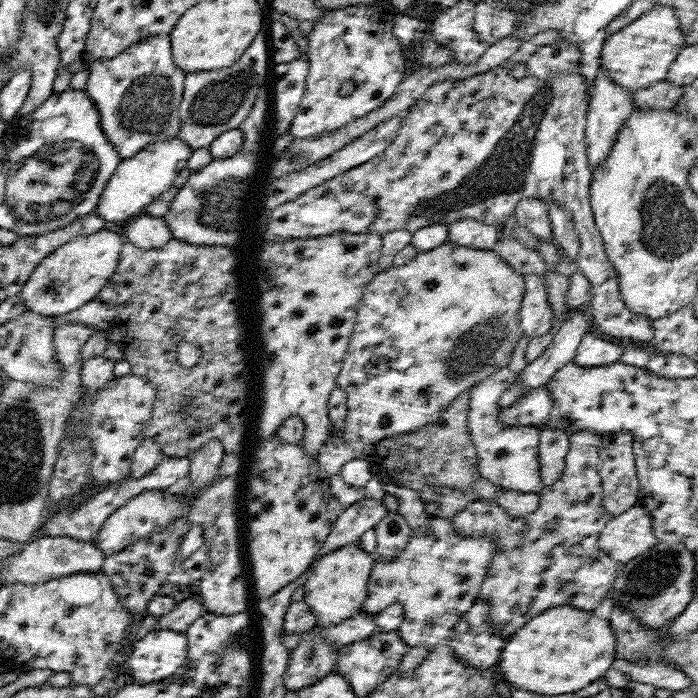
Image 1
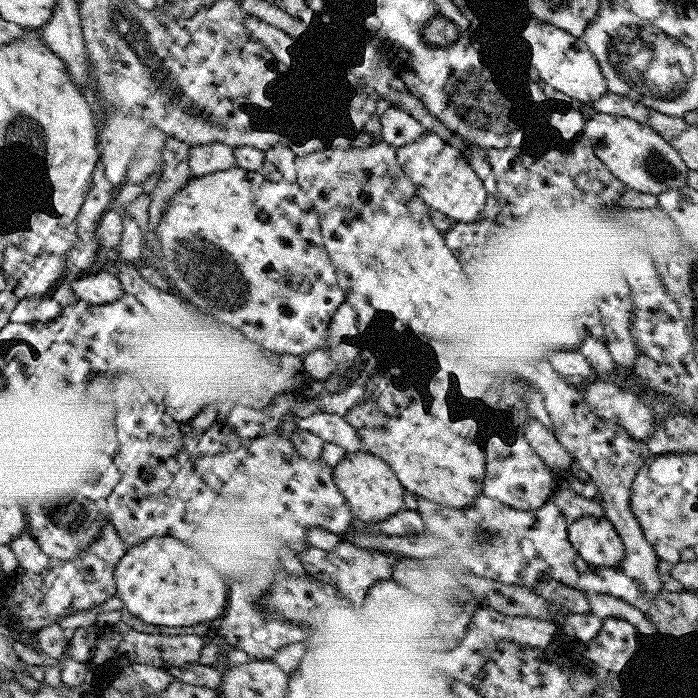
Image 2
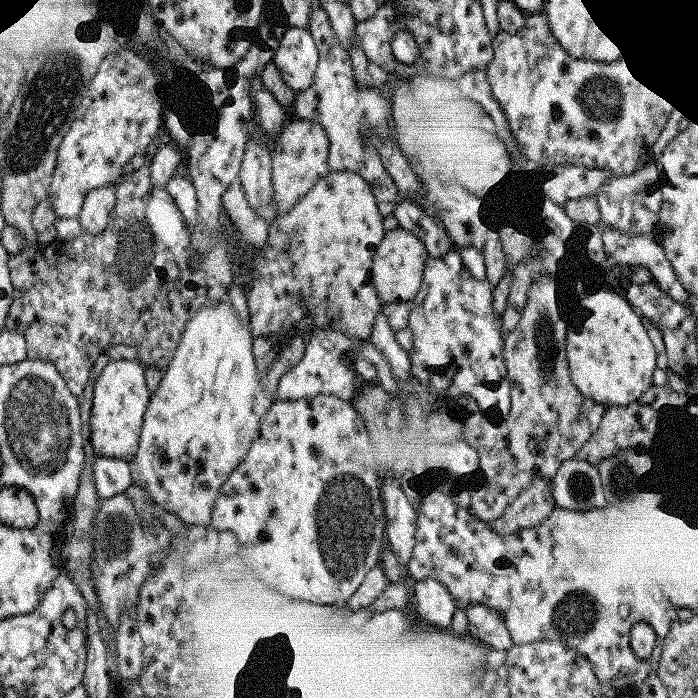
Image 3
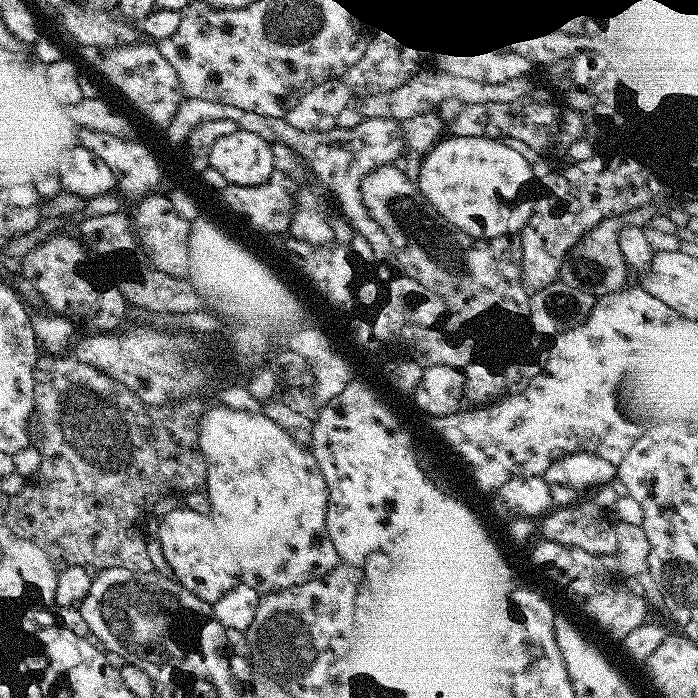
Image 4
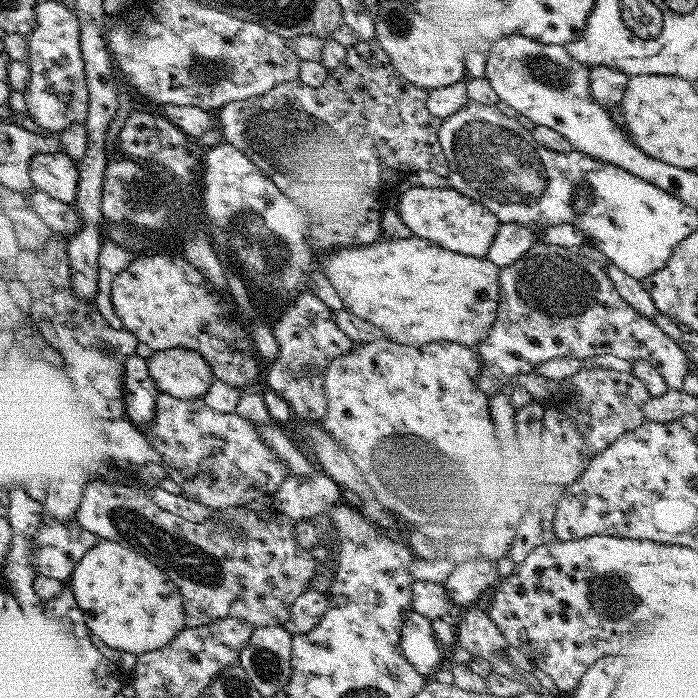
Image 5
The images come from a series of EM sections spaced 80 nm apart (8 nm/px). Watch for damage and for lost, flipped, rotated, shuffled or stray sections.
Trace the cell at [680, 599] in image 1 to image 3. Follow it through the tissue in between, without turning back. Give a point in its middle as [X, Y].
[630, 477]

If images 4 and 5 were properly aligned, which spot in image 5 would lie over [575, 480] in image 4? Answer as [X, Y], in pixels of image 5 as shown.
[431, 640]

